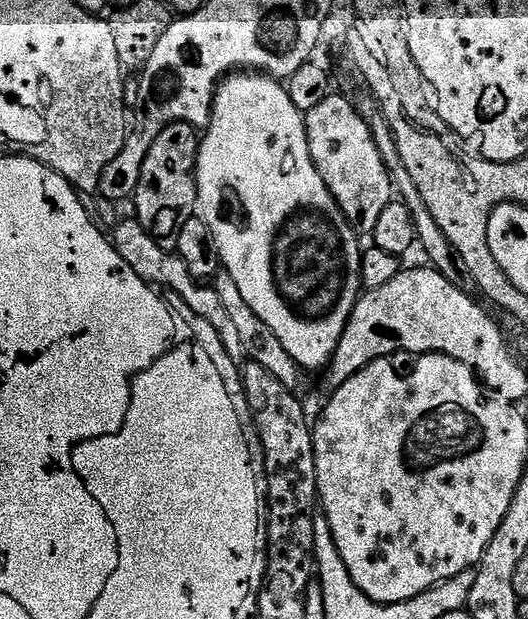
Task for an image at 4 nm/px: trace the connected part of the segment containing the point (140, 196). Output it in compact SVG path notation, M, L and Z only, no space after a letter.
M177 122L165 126L158 132L156 140L152 140L152 148L148 148L148 156L144 156L144 164L140 168L140 180L134 189L132 207L133 217L150 235L161 240L165 250L174 252L178 249L176 235L188 219L195 217L198 209L198 147L200 134L195 127Z

